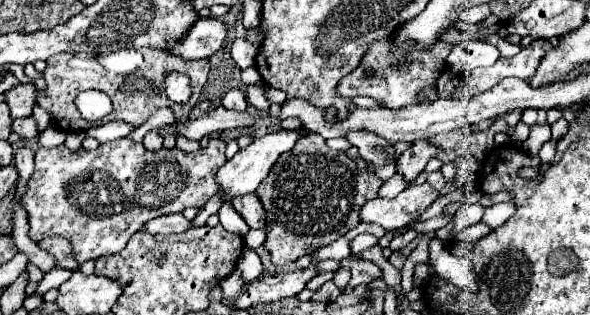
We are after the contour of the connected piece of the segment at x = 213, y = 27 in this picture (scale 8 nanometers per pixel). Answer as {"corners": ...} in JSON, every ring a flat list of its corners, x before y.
{"corners":[[201,18,197,20,189,34,179,42,169,46,169,54,193,60,193,58,209,58,213,56,225,42,227,26,217,18]]}

